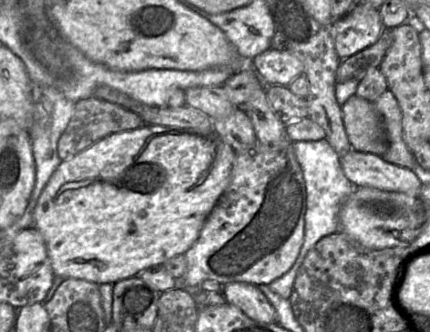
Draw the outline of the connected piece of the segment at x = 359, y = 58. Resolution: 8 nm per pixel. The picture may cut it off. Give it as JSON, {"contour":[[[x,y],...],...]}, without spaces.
{"contour":[[[384,28],[375,44],[350,58],[342,59],[336,71],[336,83],[343,83],[352,79],[361,81],[369,70],[379,68],[391,44],[391,29]]]}

